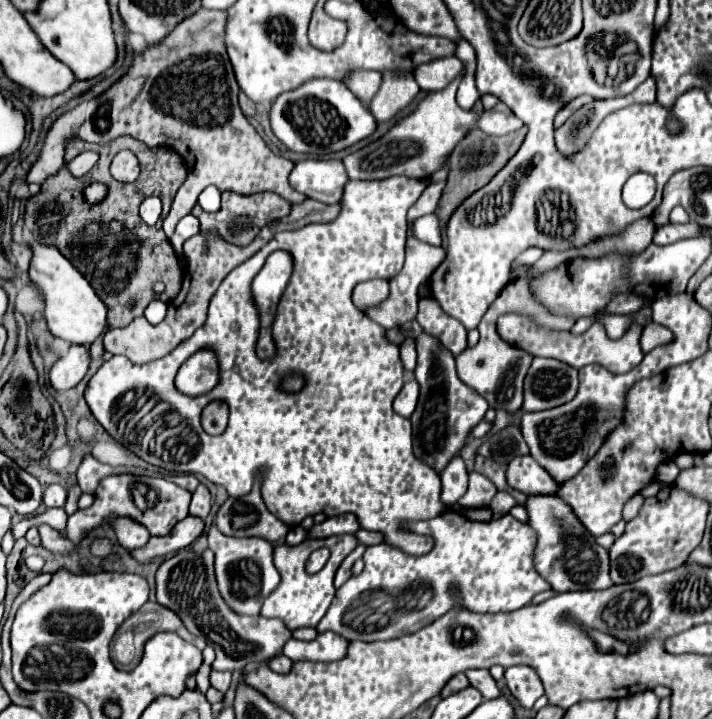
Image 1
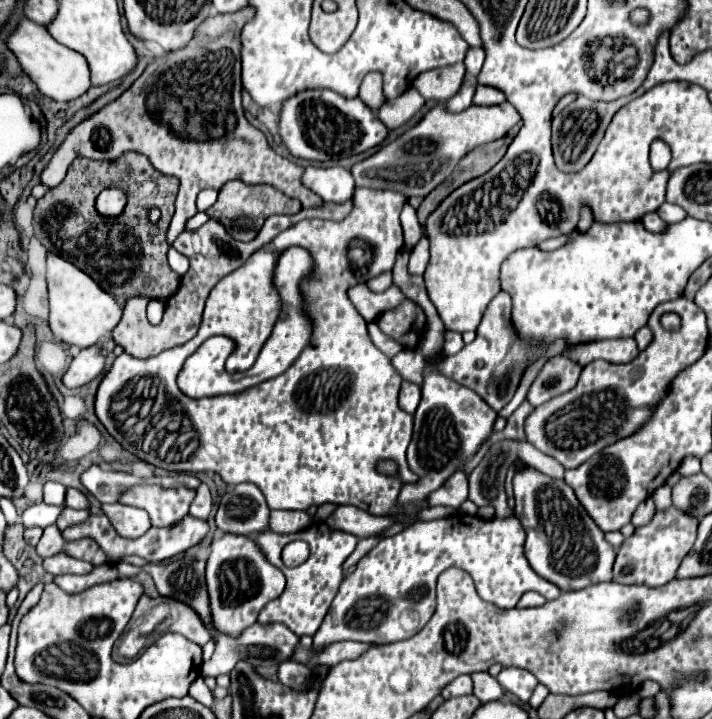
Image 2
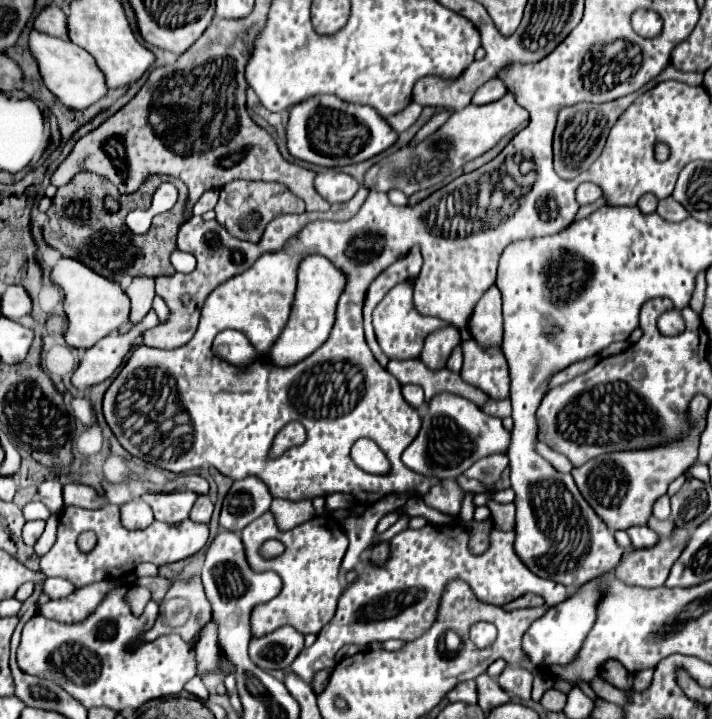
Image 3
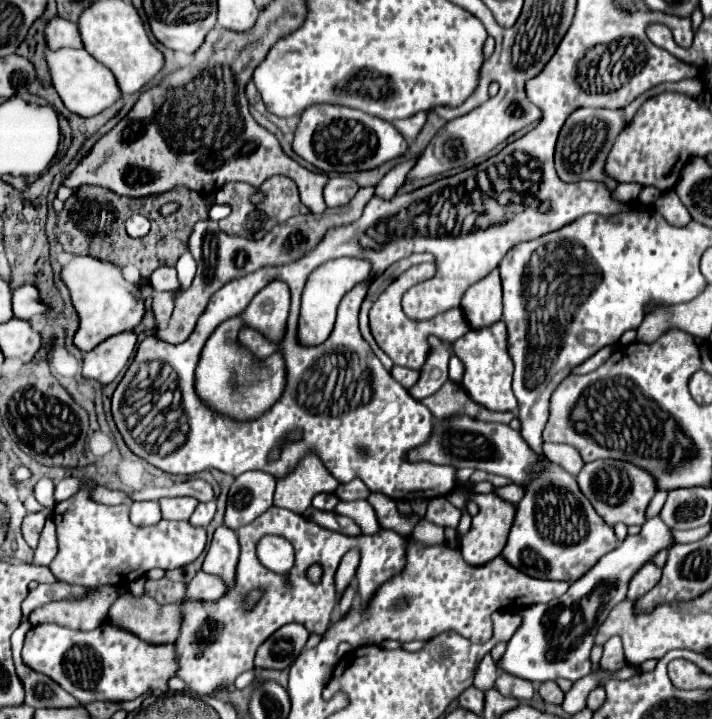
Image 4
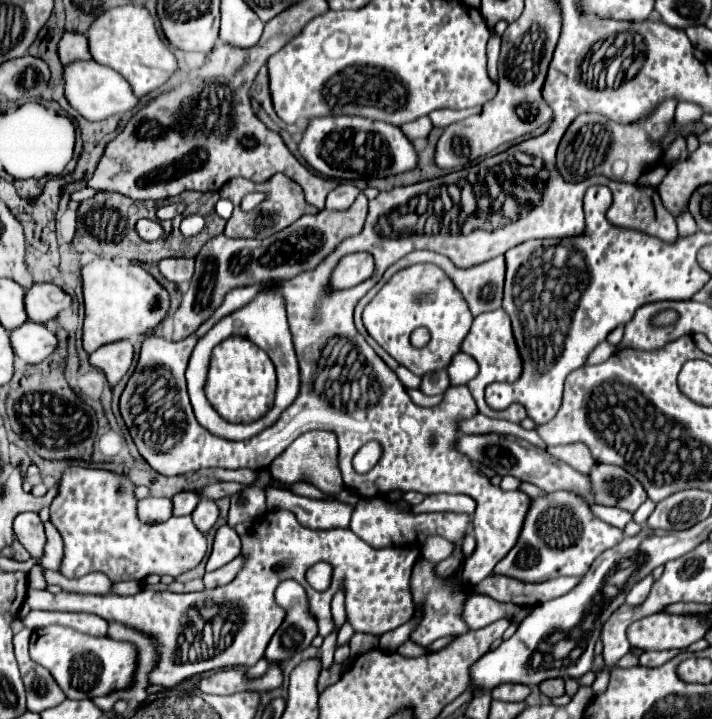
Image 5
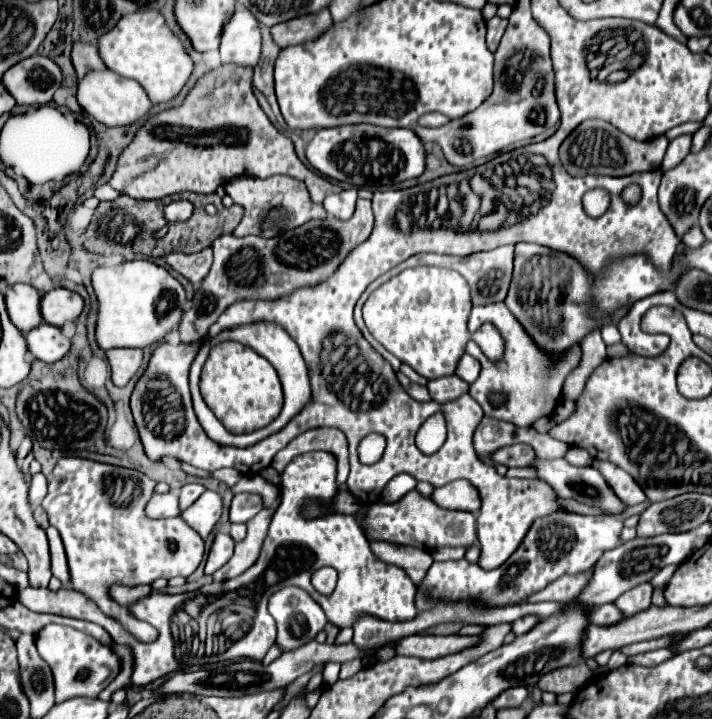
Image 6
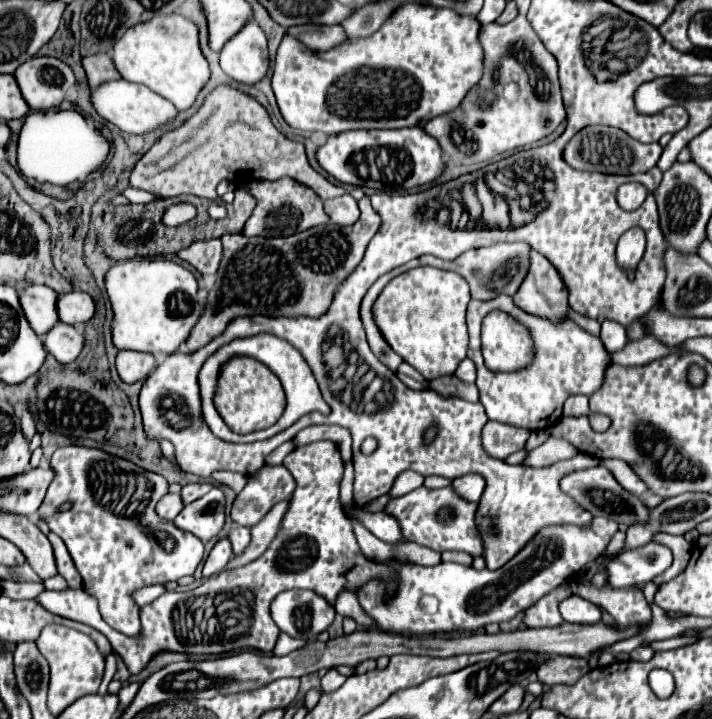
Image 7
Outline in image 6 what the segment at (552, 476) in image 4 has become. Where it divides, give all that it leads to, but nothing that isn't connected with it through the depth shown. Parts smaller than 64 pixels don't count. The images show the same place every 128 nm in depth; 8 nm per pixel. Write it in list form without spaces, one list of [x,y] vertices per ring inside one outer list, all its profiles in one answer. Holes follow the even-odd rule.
[[[554,512],[550,516],[538,518],[532,524],[532,528],[528,530],[520,548],[500,568],[482,570],[482,568],[478,568],[478,564],[470,564],[468,560],[434,562],[428,568],[422,584],[416,590],[416,608],[420,612],[426,612],[426,610],[432,610],[438,602],[468,602],[468,604],[478,606],[478,608],[504,608],[504,606],[522,604],[522,602],[526,602],[528,596],[540,592],[552,580],[558,580],[564,574],[572,576],[572,574],[588,572],[604,552],[608,552],[608,550],[612,550],[620,544],[618,536],[620,536],[622,528],[624,528],[622,520],[614,518],[614,516],[608,516],[608,514],[580,516],[580,514],[568,514],[568,512]]]

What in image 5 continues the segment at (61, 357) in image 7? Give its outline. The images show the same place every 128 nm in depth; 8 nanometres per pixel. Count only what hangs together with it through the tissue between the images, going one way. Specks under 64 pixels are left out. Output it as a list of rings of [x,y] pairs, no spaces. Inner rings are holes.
[[[30,320],[10,332],[10,342],[16,356],[20,356],[20,360],[28,364],[38,364],[40,360],[46,360],[58,346],[58,338],[52,330]]]

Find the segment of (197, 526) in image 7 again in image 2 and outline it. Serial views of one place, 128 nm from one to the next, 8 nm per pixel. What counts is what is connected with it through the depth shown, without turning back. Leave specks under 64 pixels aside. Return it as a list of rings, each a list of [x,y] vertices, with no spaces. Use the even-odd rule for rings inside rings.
[[[200,484],[196,490],[196,498],[190,506],[190,516],[200,518],[200,520],[208,520],[208,514],[212,510],[212,498],[210,498],[210,490],[206,484]]]

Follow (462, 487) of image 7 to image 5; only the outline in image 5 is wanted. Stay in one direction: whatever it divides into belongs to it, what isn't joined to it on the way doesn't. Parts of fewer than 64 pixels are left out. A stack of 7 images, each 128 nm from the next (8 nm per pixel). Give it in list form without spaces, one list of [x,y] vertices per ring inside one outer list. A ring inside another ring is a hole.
[[[434,494],[426,496],[422,504],[412,506],[414,512],[464,512],[474,514],[476,502],[464,494]]]

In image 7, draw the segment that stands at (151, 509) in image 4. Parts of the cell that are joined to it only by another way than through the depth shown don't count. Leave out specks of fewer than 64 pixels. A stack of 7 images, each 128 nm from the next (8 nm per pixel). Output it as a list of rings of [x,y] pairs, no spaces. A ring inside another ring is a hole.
[[[166,494],[166,496],[158,502],[156,512],[158,512],[158,516],[164,518],[164,520],[174,520],[174,518],[180,514],[182,508],[184,508],[184,504],[182,504],[182,500],[180,500],[178,494]]]

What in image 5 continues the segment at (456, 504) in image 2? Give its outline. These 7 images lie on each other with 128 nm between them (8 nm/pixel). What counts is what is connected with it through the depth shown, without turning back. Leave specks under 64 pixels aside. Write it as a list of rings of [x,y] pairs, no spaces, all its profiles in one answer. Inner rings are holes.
[[[370,498],[360,500],[354,508],[350,530],[360,536],[364,542],[368,542],[372,548],[388,548],[388,546],[414,546],[420,548],[428,536],[442,536],[450,542],[460,544],[464,536],[468,534],[470,516],[468,514],[454,514],[454,512],[424,512],[416,514],[410,510],[410,504],[406,500],[388,502],[384,498]]]

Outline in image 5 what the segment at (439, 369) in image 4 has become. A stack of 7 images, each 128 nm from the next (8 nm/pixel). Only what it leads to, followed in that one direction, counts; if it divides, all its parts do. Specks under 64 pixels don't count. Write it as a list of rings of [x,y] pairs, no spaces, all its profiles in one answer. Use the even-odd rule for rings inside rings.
[[[424,327],[416,329],[410,337],[411,344],[415,347],[425,346],[430,340],[430,333]],[[440,370],[440,372],[432,372],[432,374],[426,374],[422,378],[422,386],[420,390],[428,396],[443,394],[450,387],[450,378],[446,374],[446,370]]]

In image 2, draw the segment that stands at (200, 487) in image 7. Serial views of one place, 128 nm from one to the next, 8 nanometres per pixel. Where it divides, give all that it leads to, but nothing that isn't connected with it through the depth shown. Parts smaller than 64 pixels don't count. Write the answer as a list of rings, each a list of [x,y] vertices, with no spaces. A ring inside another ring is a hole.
[[[134,486],[120,496],[120,504],[142,508],[150,514],[152,526],[172,526],[180,522],[194,500],[194,490],[188,488],[160,488],[160,486]]]

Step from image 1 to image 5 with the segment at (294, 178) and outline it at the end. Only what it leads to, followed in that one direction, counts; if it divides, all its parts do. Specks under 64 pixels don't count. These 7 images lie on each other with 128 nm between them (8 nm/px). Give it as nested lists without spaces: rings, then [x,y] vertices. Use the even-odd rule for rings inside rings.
[[[344,182],[338,184],[326,198],[326,208],[328,210],[346,210],[352,206],[352,202],[356,200],[356,196],[360,194],[360,190],[352,184],[352,182]]]

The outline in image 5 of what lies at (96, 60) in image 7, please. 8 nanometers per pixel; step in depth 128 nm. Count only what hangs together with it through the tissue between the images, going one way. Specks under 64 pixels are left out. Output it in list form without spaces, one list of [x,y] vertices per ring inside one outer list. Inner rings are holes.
[[[64,32],[60,44],[58,44],[58,54],[64,66],[76,62],[76,60],[92,60],[90,48],[88,48],[88,38],[82,34],[74,32]]]

